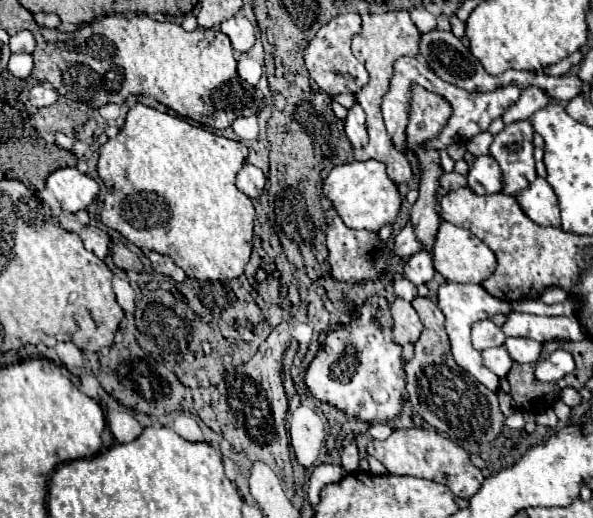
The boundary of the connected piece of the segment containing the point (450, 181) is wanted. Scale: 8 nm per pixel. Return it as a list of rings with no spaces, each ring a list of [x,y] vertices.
[[[444,173],[444,175],[440,177],[440,183],[442,183],[442,187],[448,189],[448,191],[454,191],[454,189],[460,189],[460,187],[466,187],[466,185],[468,185],[466,177],[464,177],[464,175],[458,175],[458,173]]]

